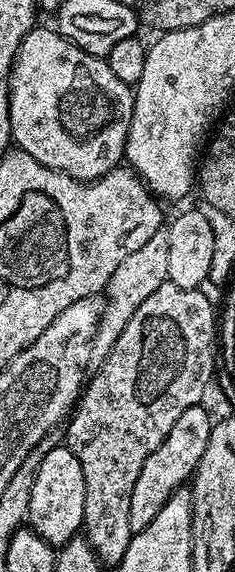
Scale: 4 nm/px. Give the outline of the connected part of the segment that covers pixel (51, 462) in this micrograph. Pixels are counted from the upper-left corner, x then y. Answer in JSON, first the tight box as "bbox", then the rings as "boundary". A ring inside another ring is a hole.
{"bbox":[28,443,84,547],"boundary":[[[60,443],[55,449],[48,451],[48,455],[44,455],[38,472],[34,475],[30,492],[28,525],[47,544],[61,547],[67,545],[73,537],[79,536],[83,519],[84,471],[76,455],[72,455],[72,451],[67,449],[65,444]]]}

